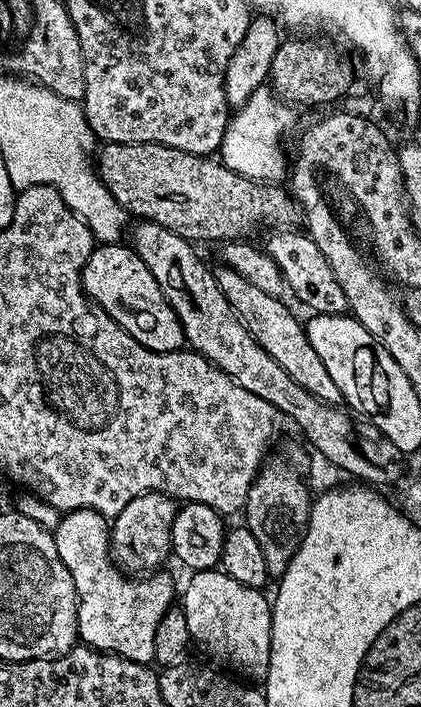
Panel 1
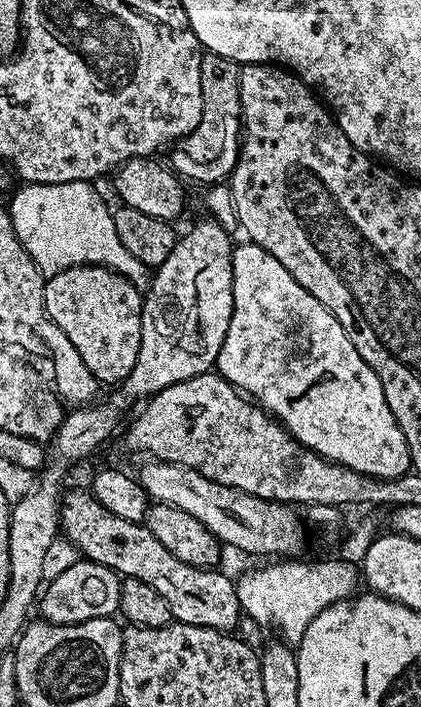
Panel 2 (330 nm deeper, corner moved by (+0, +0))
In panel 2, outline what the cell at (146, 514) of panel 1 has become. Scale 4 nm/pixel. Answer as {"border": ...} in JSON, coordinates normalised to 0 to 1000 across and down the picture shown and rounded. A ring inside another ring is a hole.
{"border":[[[183,792],[143,815],[116,822],[90,849],[90,866],[112,881],[133,884],[192,883],[223,874],[268,873],[285,861],[287,816],[261,802],[216,792]]]}

